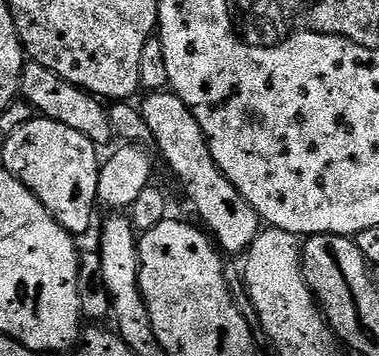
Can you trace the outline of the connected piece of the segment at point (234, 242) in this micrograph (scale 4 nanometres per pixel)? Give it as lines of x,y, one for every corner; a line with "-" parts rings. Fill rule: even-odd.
150,91
145,96
146,98
140,101
140,108
154,136
153,144
158,145
163,159
170,164
171,171
178,176
187,199
194,204
195,211
202,216
201,224
208,230
209,236
223,254
245,254
263,228
262,218
246,202
244,195
236,191
234,184
225,177
212,159
210,142
202,134
200,123
196,123
190,108
172,91

